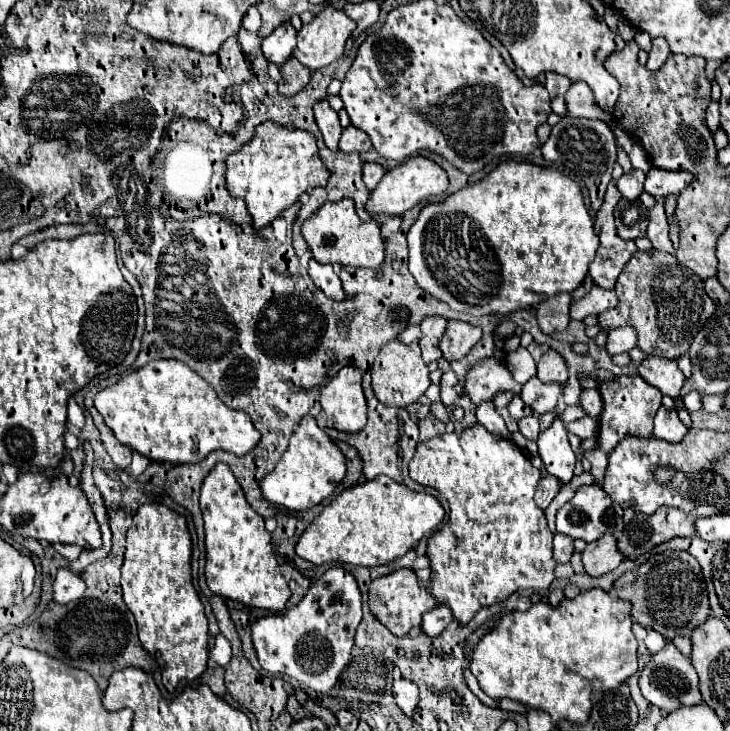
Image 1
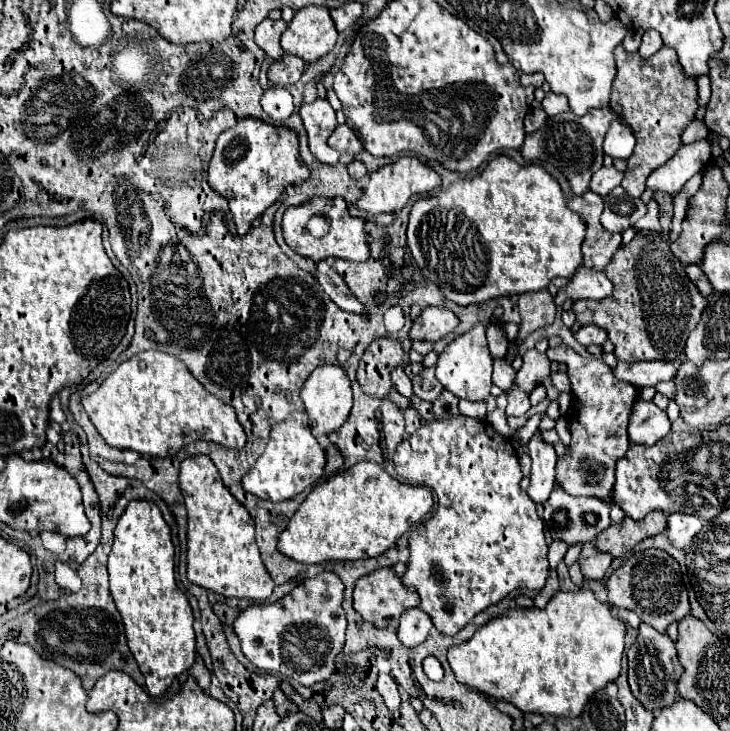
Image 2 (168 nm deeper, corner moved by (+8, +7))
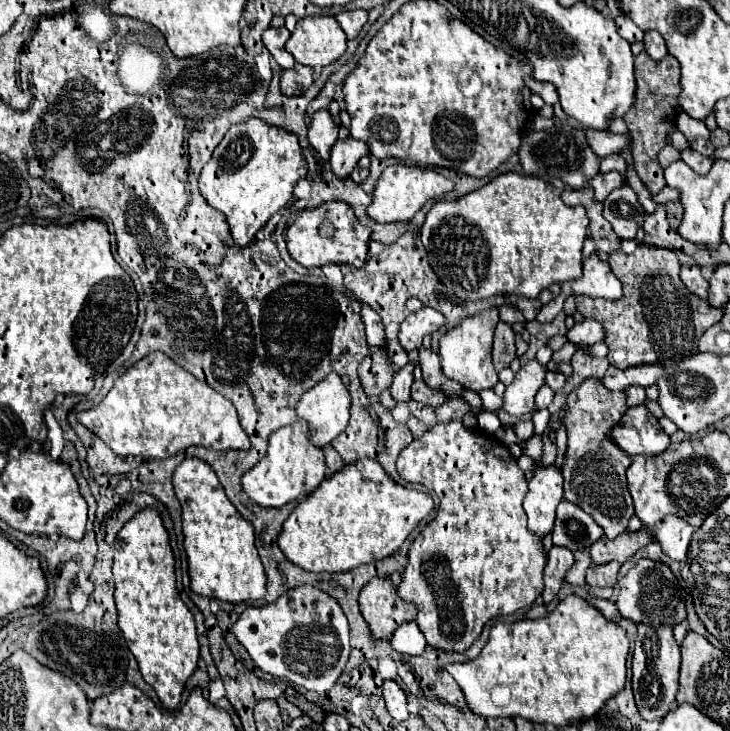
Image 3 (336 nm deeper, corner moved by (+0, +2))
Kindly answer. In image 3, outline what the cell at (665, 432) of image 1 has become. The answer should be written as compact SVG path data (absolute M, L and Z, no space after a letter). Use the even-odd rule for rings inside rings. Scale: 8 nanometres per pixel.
M642 404L626 410L618 426L610 430L610 438L628 456L662 454L670 444L670 436Z

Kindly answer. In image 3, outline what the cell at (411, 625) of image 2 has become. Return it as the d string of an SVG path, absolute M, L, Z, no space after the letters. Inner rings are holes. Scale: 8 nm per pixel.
M404 622L402 626L398 626L398 630L392 634L390 638L390 646L400 652L400 654L408 654L408 656L420 656L426 648L426 638L420 634L418 626L414 622Z

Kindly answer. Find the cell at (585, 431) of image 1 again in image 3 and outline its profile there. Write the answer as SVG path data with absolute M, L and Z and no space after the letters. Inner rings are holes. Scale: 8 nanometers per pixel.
M520 420L520 422L516 422L512 428L514 428L516 436L522 438L522 440L526 440L526 438L530 438L530 436L534 434L534 426L532 426L530 420Z

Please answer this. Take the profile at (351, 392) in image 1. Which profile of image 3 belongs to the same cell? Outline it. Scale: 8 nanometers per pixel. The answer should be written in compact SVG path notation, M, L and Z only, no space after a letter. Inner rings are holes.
M328 374L322 382L318 382L312 390L302 394L302 398L296 404L296 414L308 422L308 438L314 446L322 448L330 444L338 434L344 432L350 420L350 394L348 388L342 384L338 374Z

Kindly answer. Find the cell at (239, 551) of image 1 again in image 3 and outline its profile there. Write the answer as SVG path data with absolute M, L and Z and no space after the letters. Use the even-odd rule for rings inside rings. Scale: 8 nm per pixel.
M186 458L172 474L174 492L182 506L184 550L190 590L200 596L238 604L266 596L266 574L254 546L254 528L242 520L226 498L214 470L200 458Z

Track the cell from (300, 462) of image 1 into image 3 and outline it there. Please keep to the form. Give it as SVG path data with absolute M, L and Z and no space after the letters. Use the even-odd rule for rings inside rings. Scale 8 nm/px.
M298 420L290 426L284 426L270 434L266 456L242 476L242 490L250 496L252 502L260 506L278 508L300 496L314 492L326 474L326 462L320 448L312 446L306 436L306 422Z

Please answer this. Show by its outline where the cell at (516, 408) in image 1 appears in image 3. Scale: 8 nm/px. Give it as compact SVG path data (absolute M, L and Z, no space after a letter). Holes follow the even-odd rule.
M492 389L482 390L478 394L483 402L485 410L494 408L494 411L498 411L502 408L502 397L497 396Z

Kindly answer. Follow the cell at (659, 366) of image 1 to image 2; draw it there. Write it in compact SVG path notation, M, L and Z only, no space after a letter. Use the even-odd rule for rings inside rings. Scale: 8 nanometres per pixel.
M620 361L614 375L636 387L656 387L660 381L670 381L676 373L670 361Z

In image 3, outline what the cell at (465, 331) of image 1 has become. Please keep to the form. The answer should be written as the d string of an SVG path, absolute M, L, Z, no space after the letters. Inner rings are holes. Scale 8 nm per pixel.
M420 308L406 316L406 320L400 324L400 344L408 352L412 348L422 346L422 338L426 334L436 332L444 326L444 316L438 314L434 308Z

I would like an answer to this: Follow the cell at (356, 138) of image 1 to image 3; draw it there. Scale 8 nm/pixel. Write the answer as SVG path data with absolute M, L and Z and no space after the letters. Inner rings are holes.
M346 138L346 140L338 140L332 146L330 152L330 166L332 172L338 178L348 178L352 168L358 164L358 160L362 156L368 154L368 146L362 140L354 140L354 138Z

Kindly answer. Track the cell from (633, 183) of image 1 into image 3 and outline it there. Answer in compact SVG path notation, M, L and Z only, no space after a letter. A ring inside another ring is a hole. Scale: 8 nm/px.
M608 172L608 174L596 174L594 178L590 178L588 186L594 188L596 198L602 202L612 190L622 186L622 176L618 172Z

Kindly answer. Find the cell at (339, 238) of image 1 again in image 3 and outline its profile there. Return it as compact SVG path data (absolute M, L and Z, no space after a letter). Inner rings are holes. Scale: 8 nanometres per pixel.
M330 202L330 204L322 204L320 208L298 210L288 218L286 246L290 256L304 268L316 268L330 262L350 264L354 268L360 268L366 264L368 242L370 242L370 230L356 220L352 208L346 202ZM322 220L330 220L334 226L334 234L330 238L320 236Z

